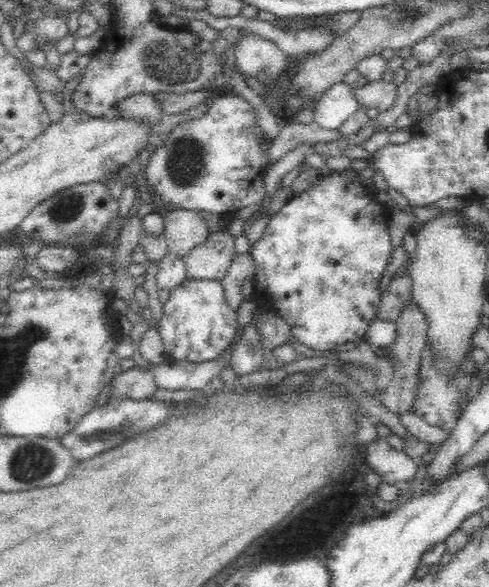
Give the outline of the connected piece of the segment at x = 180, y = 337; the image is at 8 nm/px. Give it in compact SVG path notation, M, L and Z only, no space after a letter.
M184 278L182 284L170 290L169 299L162 304L162 317L154 326L158 329L165 352L174 360L186 362L206 362L218 359L227 349L238 331L236 311L226 302L220 280L196 280Z

